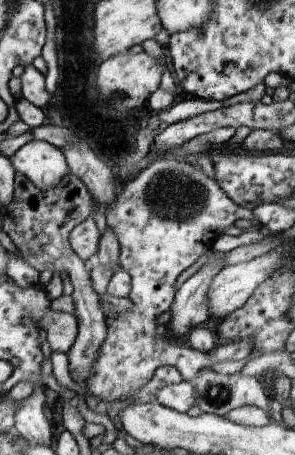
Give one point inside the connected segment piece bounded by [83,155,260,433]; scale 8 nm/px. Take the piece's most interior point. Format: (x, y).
(166, 217)

